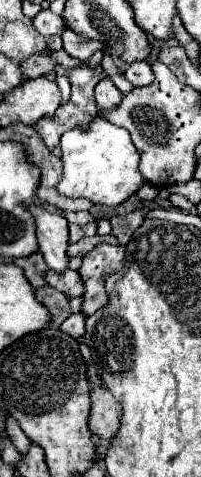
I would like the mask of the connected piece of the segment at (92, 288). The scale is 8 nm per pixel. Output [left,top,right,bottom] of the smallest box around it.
[80,245,124,315]

